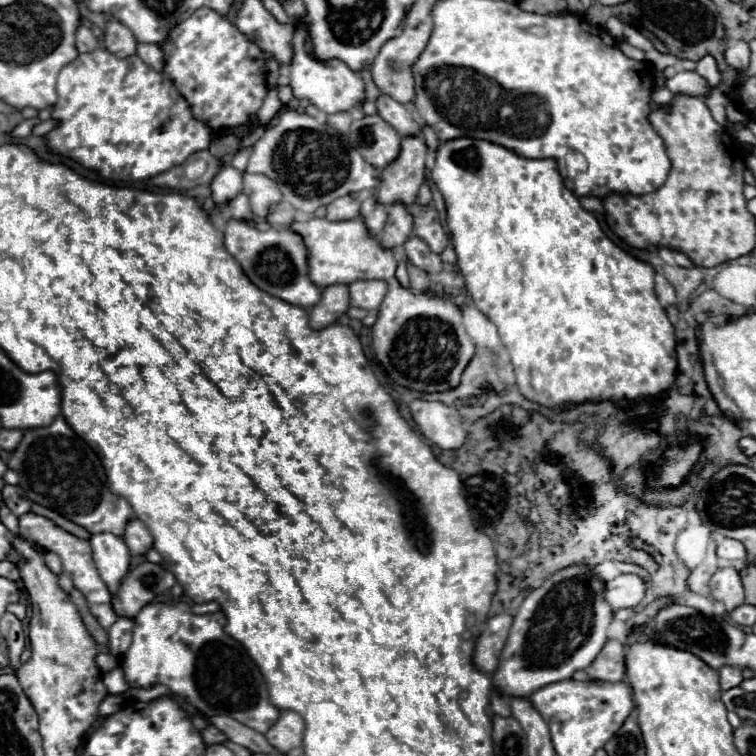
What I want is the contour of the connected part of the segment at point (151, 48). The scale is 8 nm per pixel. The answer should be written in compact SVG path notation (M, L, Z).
M138 44L136 46L136 56L142 58L154 70L162 70L162 52L156 44Z

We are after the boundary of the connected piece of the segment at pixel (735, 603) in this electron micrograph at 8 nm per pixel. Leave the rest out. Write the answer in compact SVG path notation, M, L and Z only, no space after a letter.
M722 568L710 580L710 594L714 600L726 606L726 612L732 612L744 604L744 588L736 568Z

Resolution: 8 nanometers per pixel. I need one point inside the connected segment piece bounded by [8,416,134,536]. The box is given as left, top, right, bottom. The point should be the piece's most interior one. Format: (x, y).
(57, 469)

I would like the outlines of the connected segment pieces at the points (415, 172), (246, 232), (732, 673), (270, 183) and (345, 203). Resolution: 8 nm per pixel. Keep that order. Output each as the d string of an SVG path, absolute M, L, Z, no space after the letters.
M404 136L398 158L394 158L394 162L380 172L382 184L376 188L378 202L404 202L406 206L414 204L418 188L424 182L426 154L428 146L422 136Z
M232 218L224 228L224 246L242 266L248 280L260 290L300 308L310 308L318 302L320 288L314 286L308 278L304 242L288 228L270 228L262 232L242 220Z
M722 666L718 670L718 676L720 676L720 688L722 690L728 690L728 688L734 688L742 682L742 672L734 666Z
M244 172L244 194L248 194L250 204L252 204L252 212L260 220L266 218L270 204L282 202L282 192L280 192L278 184L270 178L266 178L264 174Z
M344 196L328 204L328 220L352 220L360 216L360 200L358 196Z

